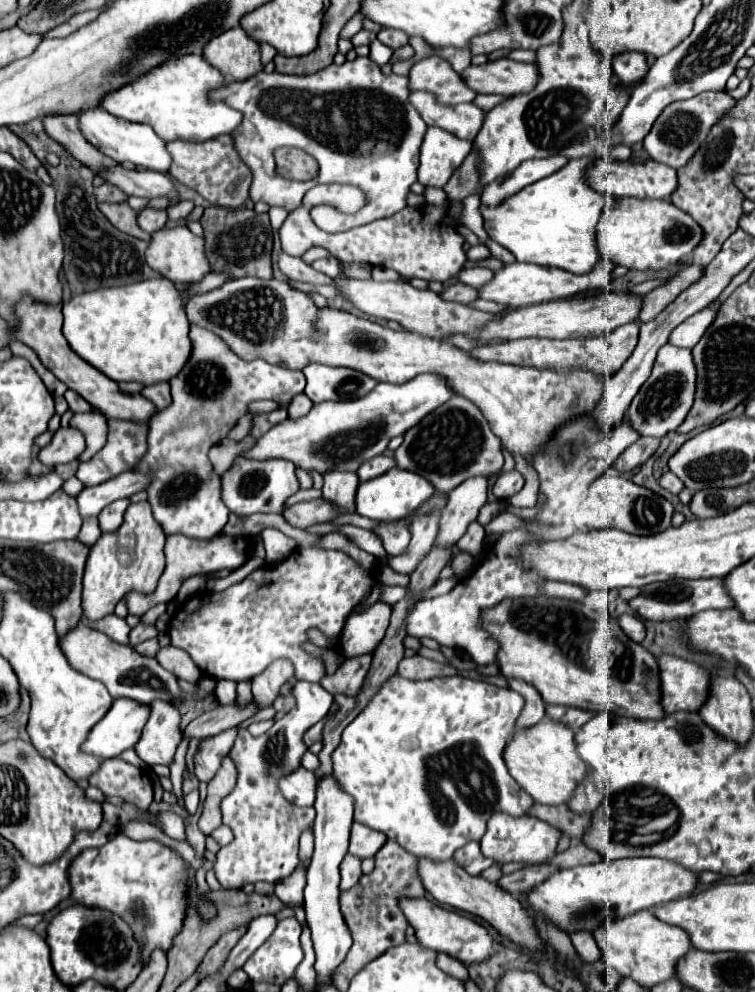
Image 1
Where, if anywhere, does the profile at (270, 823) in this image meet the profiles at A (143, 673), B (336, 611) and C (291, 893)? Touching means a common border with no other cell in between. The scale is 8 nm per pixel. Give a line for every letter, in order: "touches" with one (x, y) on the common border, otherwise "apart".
A: apart
B: touches (309, 681)
C: touches (288, 876)

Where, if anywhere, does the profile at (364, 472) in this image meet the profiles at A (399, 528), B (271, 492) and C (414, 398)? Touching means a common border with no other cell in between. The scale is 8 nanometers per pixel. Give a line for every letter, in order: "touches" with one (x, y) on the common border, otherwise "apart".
A: apart
B: apart
C: touches (367, 460)

